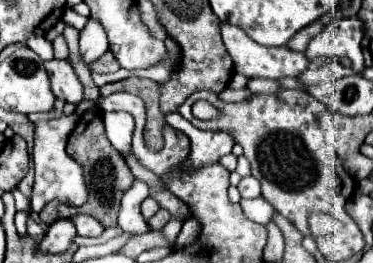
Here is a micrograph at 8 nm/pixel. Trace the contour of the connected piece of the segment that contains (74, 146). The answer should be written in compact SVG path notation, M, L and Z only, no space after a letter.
M90 108L88 112L82 114L78 126L74 128L74 132L68 138L68 148L66 152L82 166L84 170L84 178L86 178L86 186L90 190L90 198L86 202L86 206L66 206L64 202L50 202L42 212L40 218L46 224L52 224L54 220L60 218L70 218L74 214L90 214L94 218L98 218L106 228L116 226L116 218L118 218L118 208L120 208L120 198L122 194L132 186L134 176L126 164L126 160L110 146L108 140L102 138L104 136L104 122L102 122L102 110L100 108Z

